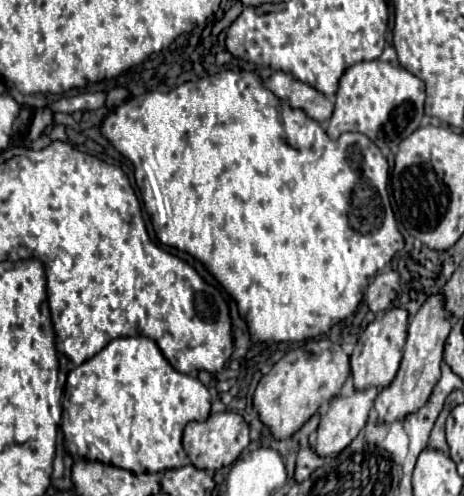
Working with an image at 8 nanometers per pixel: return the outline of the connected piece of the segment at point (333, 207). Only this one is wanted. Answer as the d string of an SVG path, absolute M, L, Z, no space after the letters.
M221 71L217 75L203 77L195 83L183 83L171 89L169 93L143 93L111 111L101 123L101 131L113 143L113 147L135 165L135 182L143 195L145 211L151 215L157 239L167 247L175 247L193 255L207 267L207 271L235 299L239 315L245 319L251 333L251 341L255 345L271 341L303 341L327 333L333 325L353 315L353 311L363 299L365 287L381 269L381 257L385 255L387 265L391 263L391 257L399 249L403 249L403 235L397 229L387 195L389 165L387 159L381 155L379 147L359 133L347 133L347 137L331 141L317 121L311 121L301 109L291 109L287 103L279 101L251 71Z

